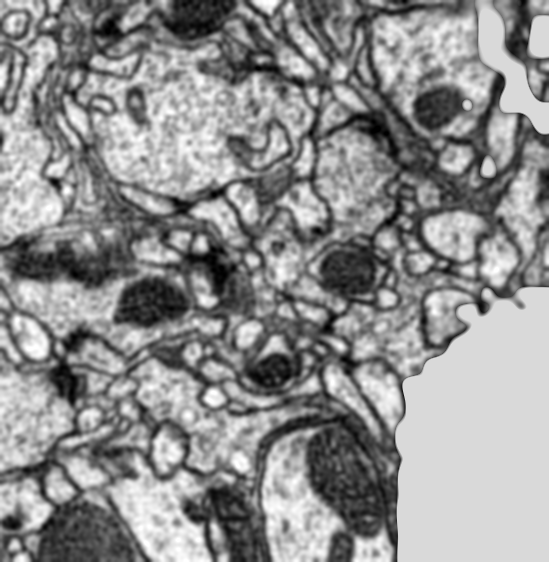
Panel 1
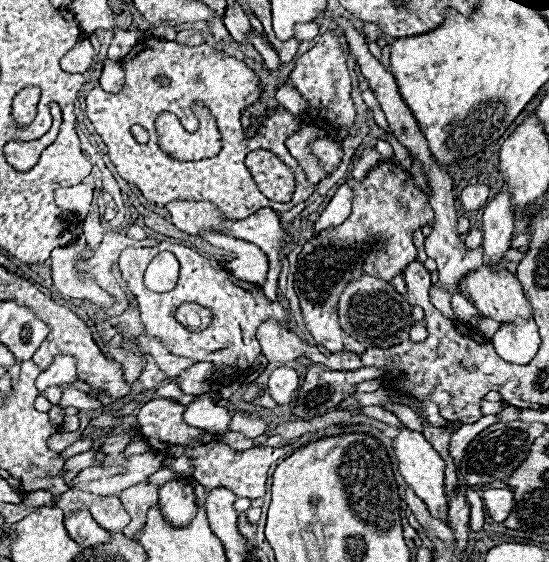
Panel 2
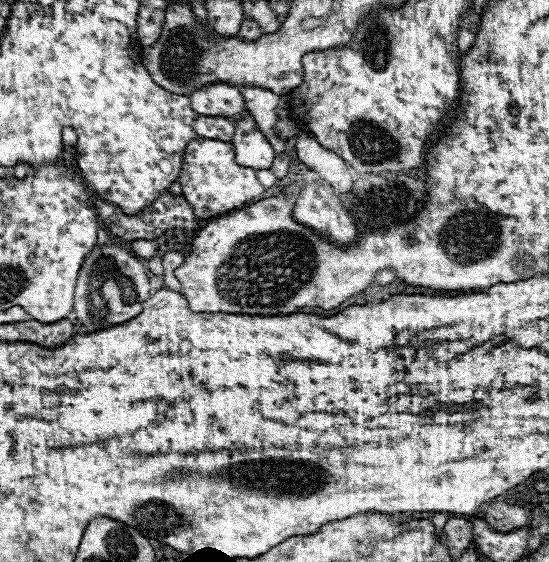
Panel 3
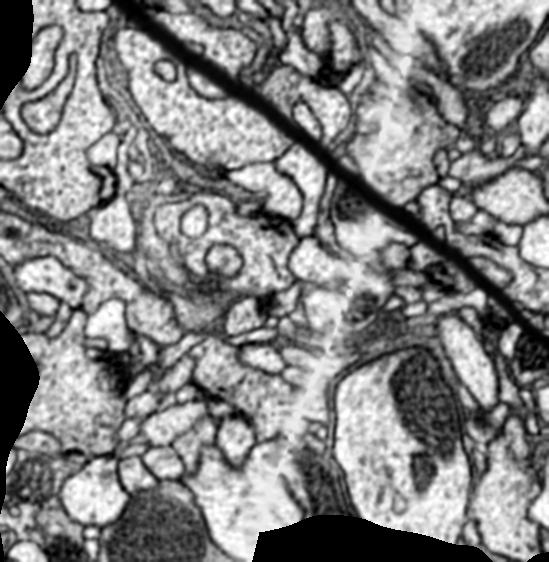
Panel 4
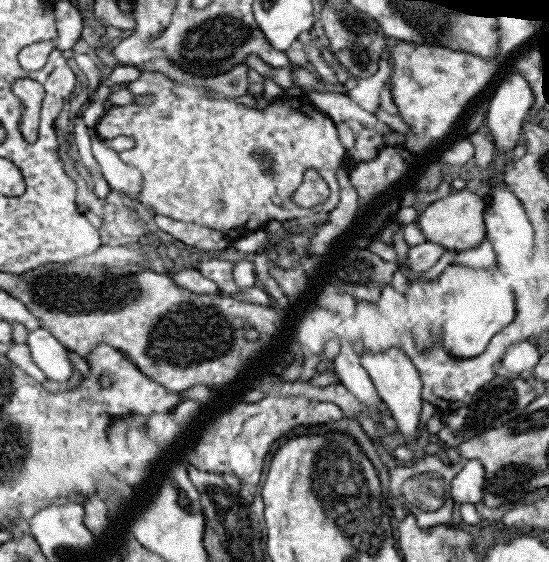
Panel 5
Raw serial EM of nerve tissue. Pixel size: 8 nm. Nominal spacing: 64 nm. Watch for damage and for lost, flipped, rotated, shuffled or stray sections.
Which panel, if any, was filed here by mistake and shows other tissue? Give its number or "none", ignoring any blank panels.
3

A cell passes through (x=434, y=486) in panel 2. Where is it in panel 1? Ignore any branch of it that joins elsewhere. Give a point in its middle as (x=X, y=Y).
(x=381, y=387)

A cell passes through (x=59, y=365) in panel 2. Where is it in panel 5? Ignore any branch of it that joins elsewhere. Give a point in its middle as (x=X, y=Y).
(x=50, y=354)

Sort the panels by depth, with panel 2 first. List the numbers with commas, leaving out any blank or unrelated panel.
2, 4, 1, 5

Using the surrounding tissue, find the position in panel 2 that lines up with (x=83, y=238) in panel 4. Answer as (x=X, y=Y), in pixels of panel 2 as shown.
(x=44, y=284)

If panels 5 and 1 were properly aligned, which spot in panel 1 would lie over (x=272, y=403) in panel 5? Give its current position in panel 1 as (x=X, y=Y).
(x=265, y=413)

